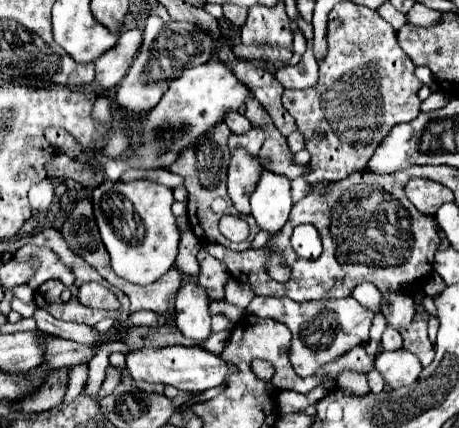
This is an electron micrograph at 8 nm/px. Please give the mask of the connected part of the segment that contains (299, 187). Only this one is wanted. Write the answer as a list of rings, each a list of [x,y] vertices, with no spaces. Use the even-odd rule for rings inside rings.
[[[296,178],[296,180],[292,180],[292,198],[294,198],[294,202],[298,202],[300,198],[304,198],[308,192],[310,192],[310,184],[304,180],[304,178]]]

